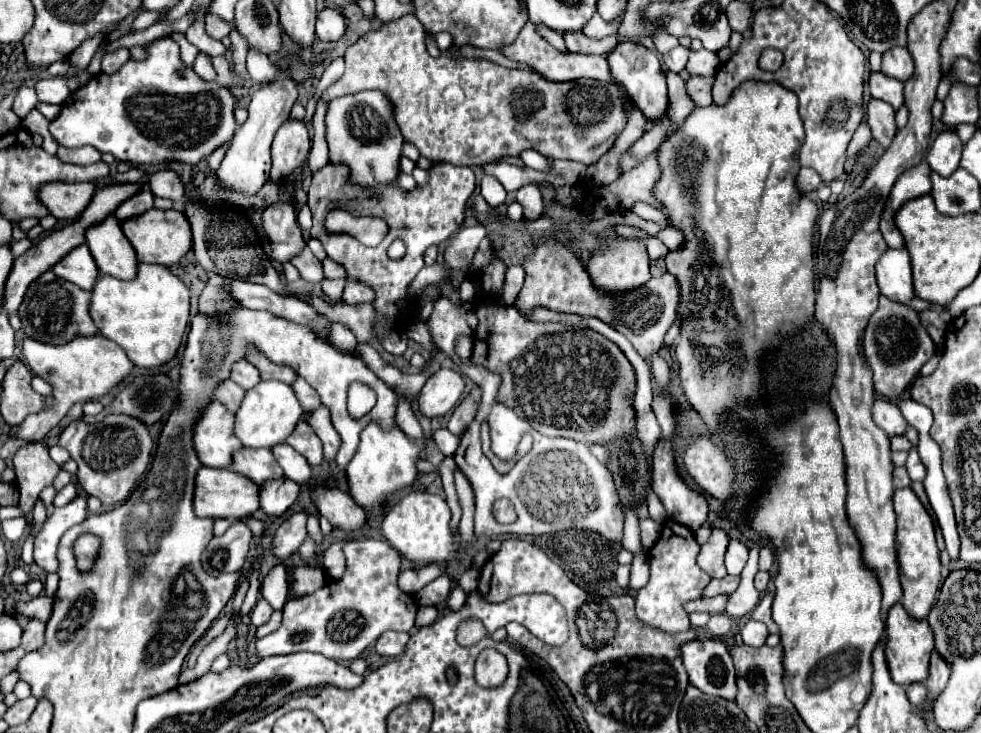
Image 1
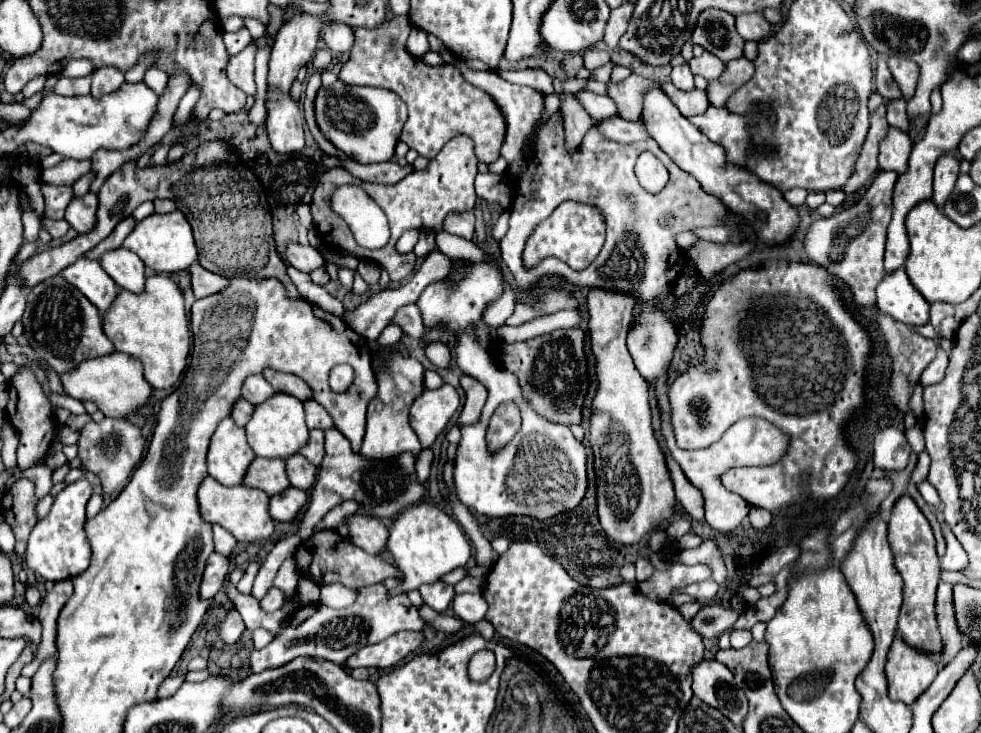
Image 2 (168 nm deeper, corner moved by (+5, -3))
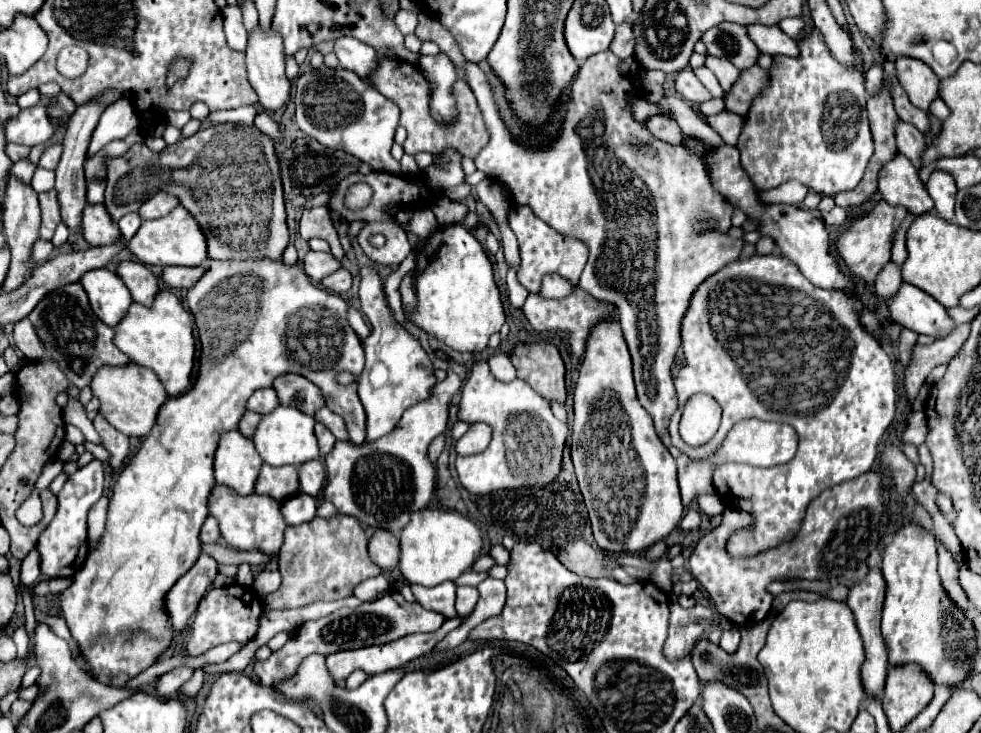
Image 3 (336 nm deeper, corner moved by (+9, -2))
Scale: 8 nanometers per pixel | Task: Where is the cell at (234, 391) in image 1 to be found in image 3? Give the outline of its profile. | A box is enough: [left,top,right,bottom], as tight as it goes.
[239,411,261,437]

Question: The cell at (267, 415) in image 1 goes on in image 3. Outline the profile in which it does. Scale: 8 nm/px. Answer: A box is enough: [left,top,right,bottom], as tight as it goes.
[253,405,319,465]

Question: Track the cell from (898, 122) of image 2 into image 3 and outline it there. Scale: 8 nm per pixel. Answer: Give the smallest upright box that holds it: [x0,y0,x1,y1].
[895,121,925,167]

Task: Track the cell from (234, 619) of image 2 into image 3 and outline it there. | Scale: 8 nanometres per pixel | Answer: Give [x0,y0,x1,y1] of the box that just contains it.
[187,583,263,655]

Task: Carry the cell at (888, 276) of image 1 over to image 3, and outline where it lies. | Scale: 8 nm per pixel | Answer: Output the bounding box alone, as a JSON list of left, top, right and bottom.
[885,281,955,339]

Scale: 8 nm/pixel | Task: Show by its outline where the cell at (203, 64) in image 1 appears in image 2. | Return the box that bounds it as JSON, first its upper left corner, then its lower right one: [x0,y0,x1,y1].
[173,86,199,126]

